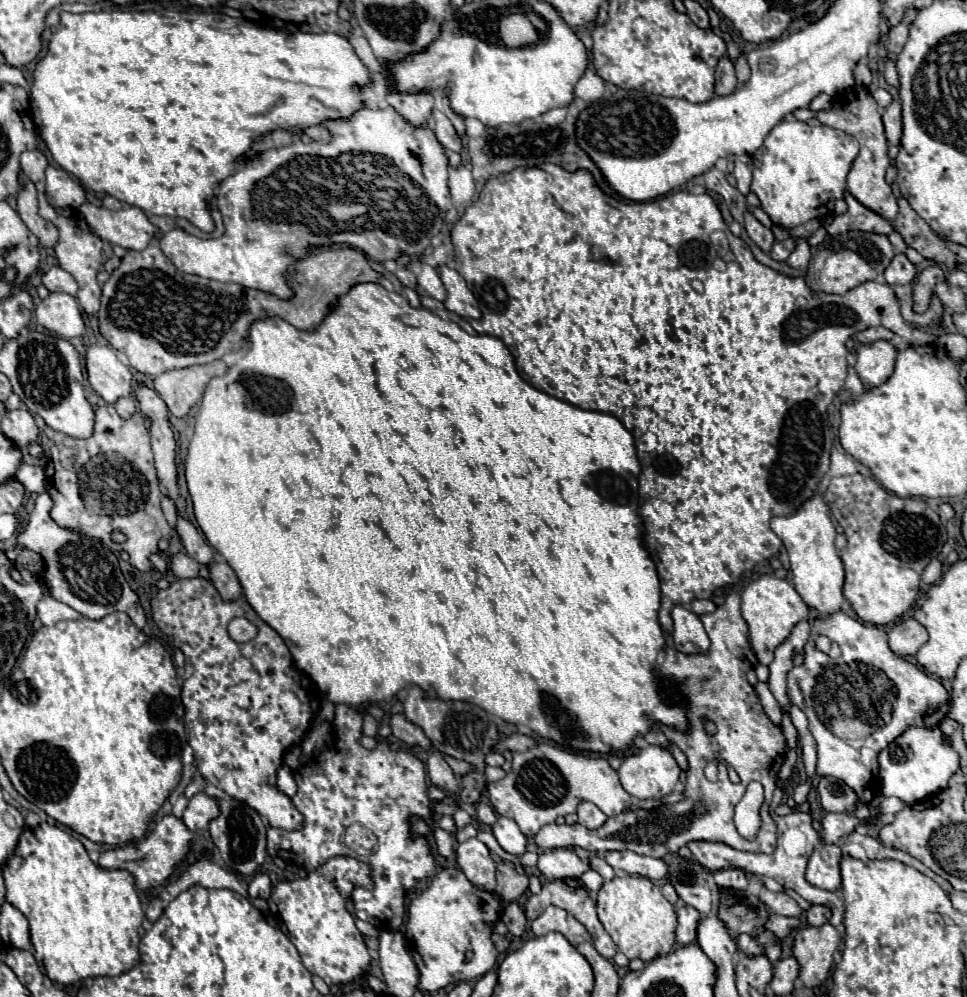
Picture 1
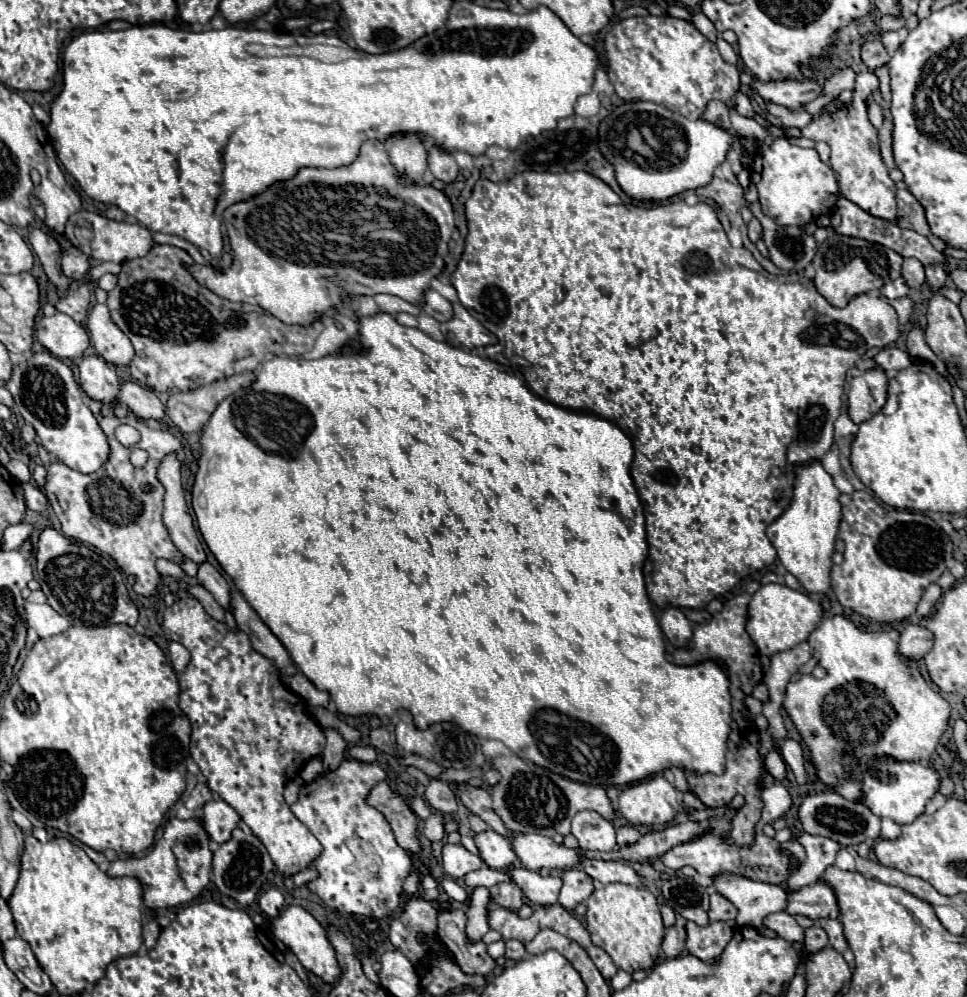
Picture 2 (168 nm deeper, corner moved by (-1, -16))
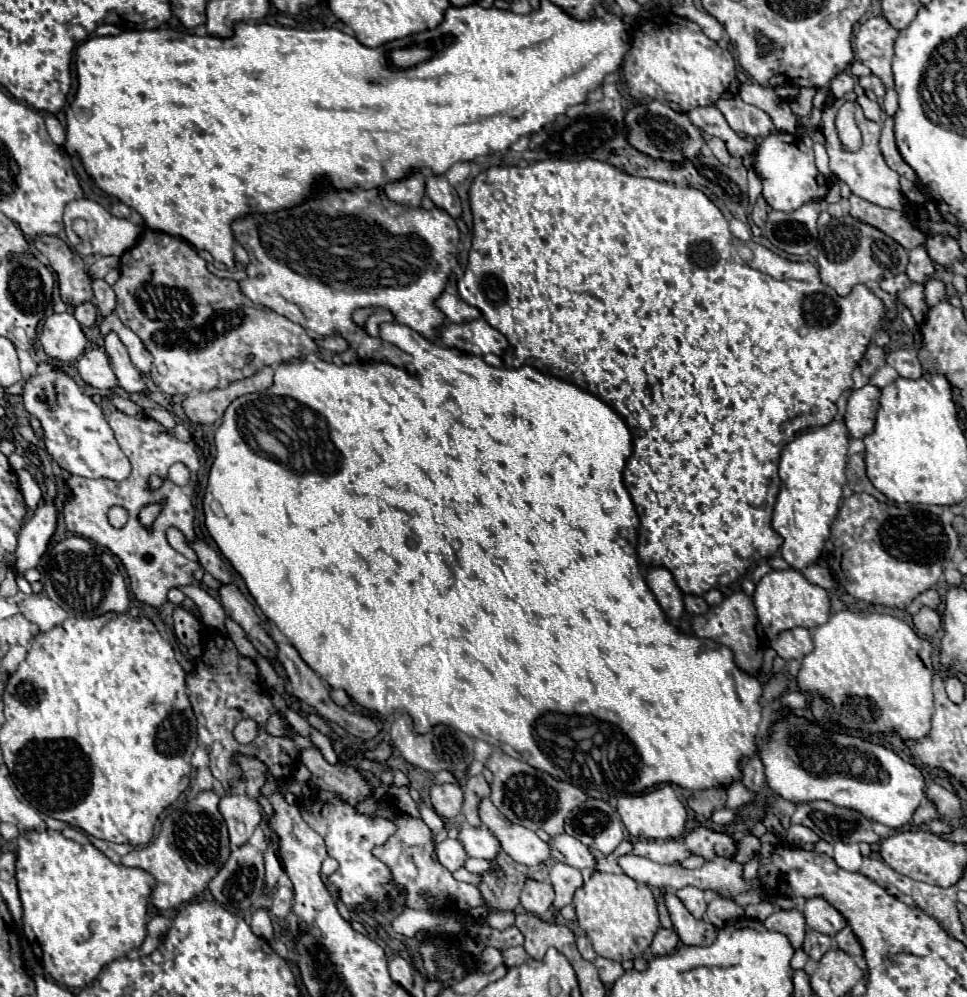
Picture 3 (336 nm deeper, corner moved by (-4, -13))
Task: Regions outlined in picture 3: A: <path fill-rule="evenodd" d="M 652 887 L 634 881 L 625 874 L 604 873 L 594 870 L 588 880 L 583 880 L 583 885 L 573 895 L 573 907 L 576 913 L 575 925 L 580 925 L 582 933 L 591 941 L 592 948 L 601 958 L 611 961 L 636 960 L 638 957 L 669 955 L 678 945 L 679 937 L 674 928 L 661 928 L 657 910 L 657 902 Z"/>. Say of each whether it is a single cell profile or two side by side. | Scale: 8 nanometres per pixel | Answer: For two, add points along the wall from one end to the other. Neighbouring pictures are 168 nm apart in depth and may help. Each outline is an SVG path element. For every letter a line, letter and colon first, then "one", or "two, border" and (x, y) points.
A: two, border (661, 928), (653, 935), (648, 948), (649, 952)

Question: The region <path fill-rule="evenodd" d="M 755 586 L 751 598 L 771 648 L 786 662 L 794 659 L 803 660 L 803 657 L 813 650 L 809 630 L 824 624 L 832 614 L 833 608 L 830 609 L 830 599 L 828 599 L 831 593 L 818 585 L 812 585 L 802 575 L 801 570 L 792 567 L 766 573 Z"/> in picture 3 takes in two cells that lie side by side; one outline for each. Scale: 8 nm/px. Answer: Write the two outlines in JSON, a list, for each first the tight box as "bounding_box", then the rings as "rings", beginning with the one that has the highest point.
[{"bounding_box":[751,567,833,643],"rings":[[[788,567],[787,569],[777,569],[766,573],[755,585],[754,595],[751,597],[756,608],[757,618],[766,638],[771,643],[775,640],[778,633],[795,627],[804,627],[811,630],[818,625],[824,624],[831,616],[833,608],[830,609],[831,593],[812,585],[801,570]]]},{"bounding_box":[770,627,813,660],"rings":[[[795,627],[778,633],[775,640],[770,643],[771,648],[779,657],[790,660],[803,660],[813,650],[813,641],[809,629]]]}]

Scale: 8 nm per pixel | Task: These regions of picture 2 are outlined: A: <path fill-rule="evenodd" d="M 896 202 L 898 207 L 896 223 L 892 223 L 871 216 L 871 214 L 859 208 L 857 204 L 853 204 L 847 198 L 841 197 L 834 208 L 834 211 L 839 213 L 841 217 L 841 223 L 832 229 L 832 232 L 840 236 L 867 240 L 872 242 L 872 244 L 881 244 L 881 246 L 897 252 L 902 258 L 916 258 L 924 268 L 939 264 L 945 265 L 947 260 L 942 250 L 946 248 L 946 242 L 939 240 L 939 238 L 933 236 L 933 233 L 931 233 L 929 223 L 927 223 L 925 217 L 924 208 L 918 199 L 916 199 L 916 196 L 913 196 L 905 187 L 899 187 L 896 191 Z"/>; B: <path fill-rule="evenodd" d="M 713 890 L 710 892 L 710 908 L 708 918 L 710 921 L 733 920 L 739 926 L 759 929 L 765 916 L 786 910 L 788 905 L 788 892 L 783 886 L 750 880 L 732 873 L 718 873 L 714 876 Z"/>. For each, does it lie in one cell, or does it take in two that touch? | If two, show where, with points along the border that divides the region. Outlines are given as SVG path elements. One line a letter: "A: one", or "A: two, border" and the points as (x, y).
A: two, border (895, 223), (920, 233), (936, 248), (941, 250)
B: two, border (713, 890), (719, 891), (736, 908), (736, 920)

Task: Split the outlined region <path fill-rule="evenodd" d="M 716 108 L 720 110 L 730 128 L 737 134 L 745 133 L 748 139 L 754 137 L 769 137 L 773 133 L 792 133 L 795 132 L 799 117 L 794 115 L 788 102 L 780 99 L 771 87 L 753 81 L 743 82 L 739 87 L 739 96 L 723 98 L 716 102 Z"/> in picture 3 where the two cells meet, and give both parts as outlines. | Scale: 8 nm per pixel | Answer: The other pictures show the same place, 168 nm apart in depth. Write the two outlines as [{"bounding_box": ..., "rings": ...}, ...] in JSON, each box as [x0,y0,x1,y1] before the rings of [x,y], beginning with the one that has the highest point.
[{"bounding_box":[739,81,799,133],"rings":[[[753,81],[743,82],[739,87],[739,96],[744,103],[762,109],[771,117],[776,130],[781,133],[795,132],[799,117],[794,115],[788,102],[780,99],[771,87]]]},{"bounding_box":[715,96,779,139],"rings":[[[740,96],[723,98],[715,106],[723,113],[730,128],[737,134],[745,133],[748,139],[765,138],[779,132],[765,111],[744,103]]]}]

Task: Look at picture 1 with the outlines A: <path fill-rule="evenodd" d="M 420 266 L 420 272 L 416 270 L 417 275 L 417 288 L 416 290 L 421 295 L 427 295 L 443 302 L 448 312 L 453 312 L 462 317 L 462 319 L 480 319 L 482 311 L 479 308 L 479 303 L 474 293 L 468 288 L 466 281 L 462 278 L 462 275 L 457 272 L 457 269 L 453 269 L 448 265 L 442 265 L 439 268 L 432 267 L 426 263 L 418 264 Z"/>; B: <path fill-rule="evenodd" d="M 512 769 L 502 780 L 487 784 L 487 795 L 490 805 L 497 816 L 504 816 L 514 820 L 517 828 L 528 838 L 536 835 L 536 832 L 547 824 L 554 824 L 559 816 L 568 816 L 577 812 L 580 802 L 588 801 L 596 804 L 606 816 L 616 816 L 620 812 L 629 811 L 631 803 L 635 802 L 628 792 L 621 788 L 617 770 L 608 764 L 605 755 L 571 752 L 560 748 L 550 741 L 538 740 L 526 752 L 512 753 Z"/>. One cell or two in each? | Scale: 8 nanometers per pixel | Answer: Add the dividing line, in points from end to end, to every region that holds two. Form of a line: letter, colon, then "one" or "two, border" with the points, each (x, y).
A: two, border (437, 268), (438, 275), (446, 290), (444, 302)
B: one

